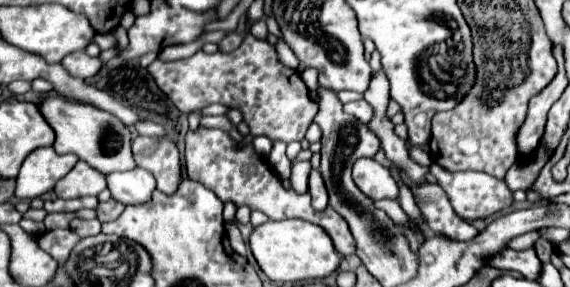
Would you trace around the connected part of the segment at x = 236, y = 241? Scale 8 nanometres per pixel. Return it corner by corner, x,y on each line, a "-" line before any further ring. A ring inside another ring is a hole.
224,223
225,231
227,232
227,236
231,247
233,248
234,252
245,255
248,252
248,245
244,242
241,233
237,227
237,225
232,223

